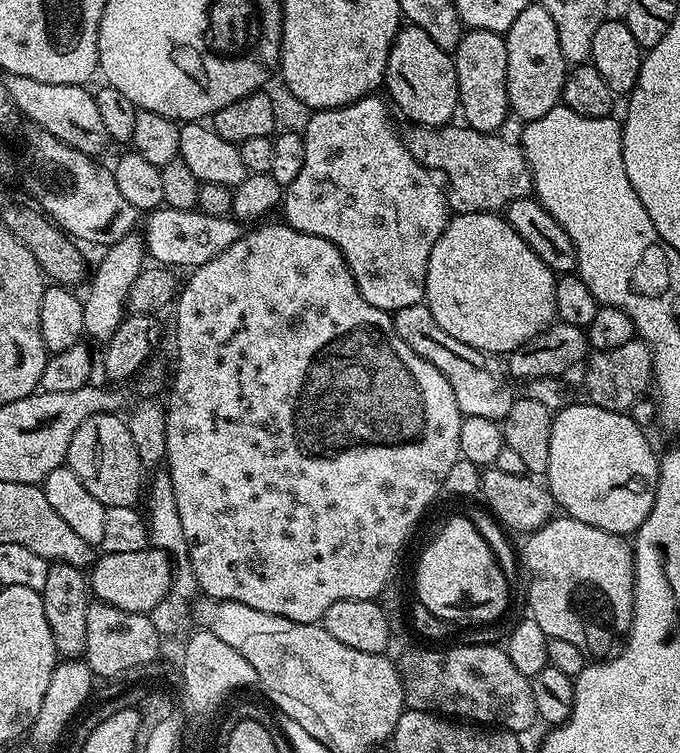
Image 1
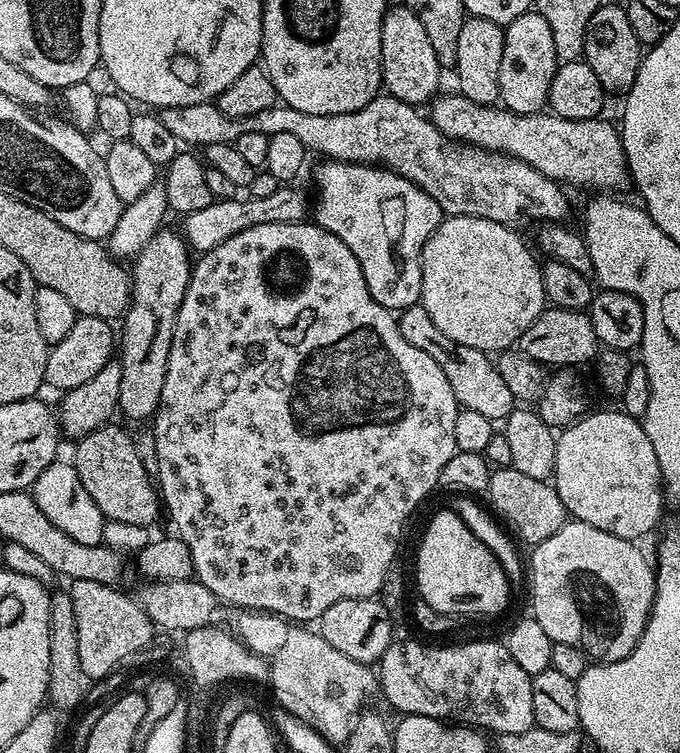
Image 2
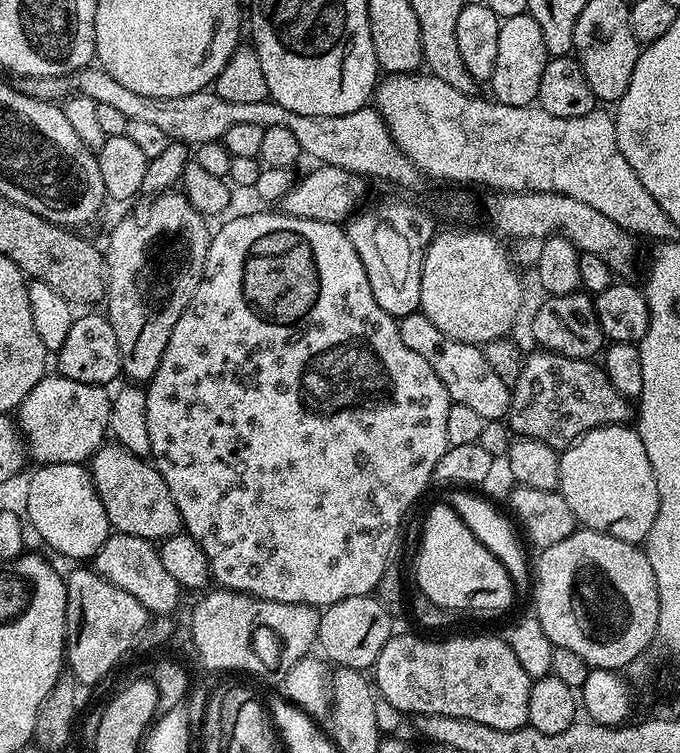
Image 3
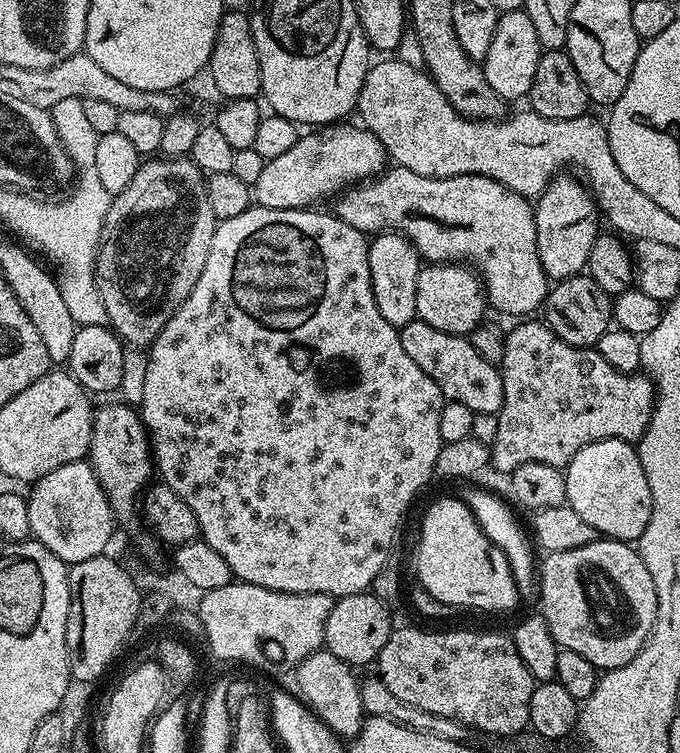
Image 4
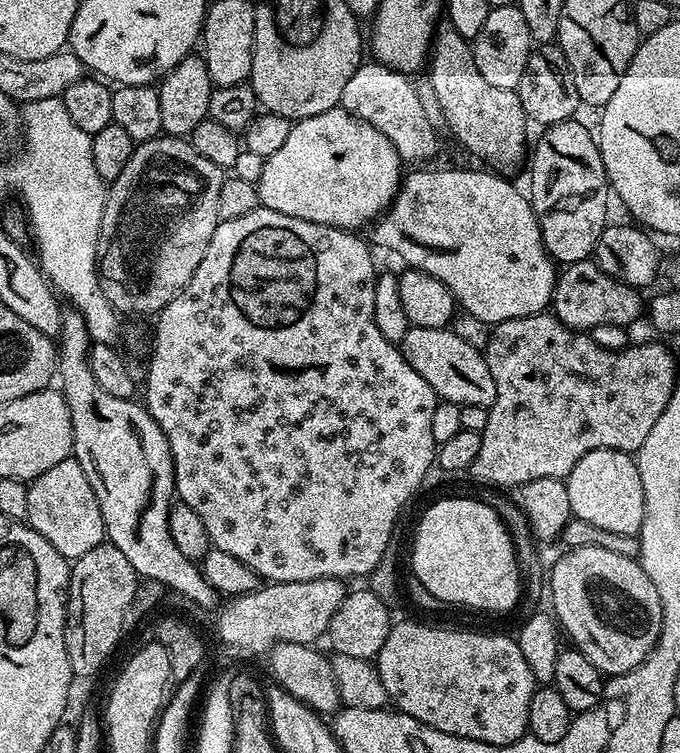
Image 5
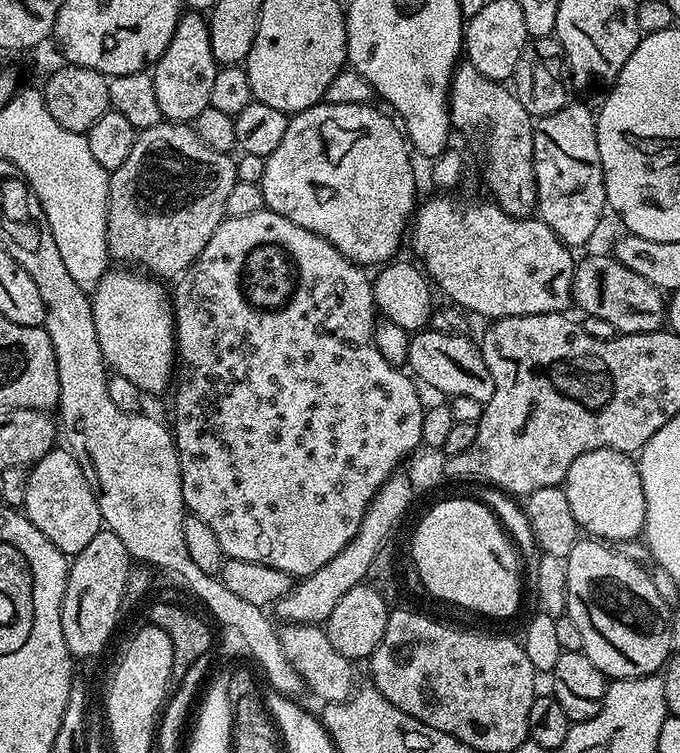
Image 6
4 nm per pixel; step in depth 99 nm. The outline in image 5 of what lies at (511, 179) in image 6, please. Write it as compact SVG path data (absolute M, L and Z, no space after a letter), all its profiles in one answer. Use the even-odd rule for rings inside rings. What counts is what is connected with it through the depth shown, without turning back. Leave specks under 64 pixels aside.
M450 26L437 27L434 33L434 43L430 49L430 67L427 69L428 80L432 83L432 96L444 115L450 131L456 135L456 140L464 148L469 148L480 160L485 160L487 167L492 170L504 170L500 168L516 168L520 163L525 163L526 148L524 143L528 140L528 128L530 121L528 115L522 110L520 95L514 88L494 86L487 78L478 74L478 66L474 62L472 45L458 30Z

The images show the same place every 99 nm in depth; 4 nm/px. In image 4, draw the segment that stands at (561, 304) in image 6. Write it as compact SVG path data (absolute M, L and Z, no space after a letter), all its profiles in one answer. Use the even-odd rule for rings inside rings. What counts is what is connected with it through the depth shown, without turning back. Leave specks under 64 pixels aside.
M399 166L389 167L380 173L379 176L367 181L361 182L355 186L349 187L347 190L339 193L338 199L335 201L334 215L342 222L346 222L350 226L354 226L354 230L365 234L379 234L382 232L399 232L400 235L408 239L410 243L416 247L420 253L421 261L431 262L433 264L451 264L453 262L468 262L464 260L472 259L471 267L482 277L482 283L486 293L486 300L489 305L492 304L500 312L505 312L508 316L520 316L516 318L524 318L543 305L545 298L548 296L550 281L547 274L542 270L542 262L538 258L538 242L536 241L536 214L533 205L530 203L529 197L518 194L514 190L510 190L506 186L502 186L502 182L498 182L494 178L486 178L478 174L462 174L454 178L426 178L422 174L414 174L410 170Z

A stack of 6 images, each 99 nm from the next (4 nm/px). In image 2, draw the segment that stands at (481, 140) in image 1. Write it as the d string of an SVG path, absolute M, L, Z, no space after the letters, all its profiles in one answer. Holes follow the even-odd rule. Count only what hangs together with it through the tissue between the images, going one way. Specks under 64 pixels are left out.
M377 94L366 106L346 114L302 114L302 110L294 110L287 106L277 106L270 110L262 110L259 114L250 114L246 118L231 120L214 102L195 104L194 106L174 106L159 109L158 115L163 125L168 127L170 134L179 140L181 145L196 146L201 149L219 144L235 144L238 134L261 132L267 136L274 134L294 134L298 142L309 153L318 152L322 158L341 160L347 164L375 164L397 172L402 178L414 182L434 202L438 202L441 213L445 217L469 216L470 218L486 218L490 222L519 225L519 220L536 220L535 222L564 222L568 216L568 196L563 187L556 181L546 178L534 166L522 162L513 156L503 156L500 152L487 152L484 148L473 148L471 144L461 144L452 140L432 124L427 115L419 116L413 105L402 102L387 94Z

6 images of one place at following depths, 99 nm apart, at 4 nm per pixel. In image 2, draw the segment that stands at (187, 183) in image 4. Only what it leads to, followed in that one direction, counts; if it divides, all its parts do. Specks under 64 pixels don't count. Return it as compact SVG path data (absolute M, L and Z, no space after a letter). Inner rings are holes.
M169 230L157 232L150 242L131 261L130 279L132 281L132 300L128 310L122 317L124 329L118 332L118 363L122 370L120 383L119 415L128 420L151 421L160 408L162 386L166 382L166 366L170 358L170 342L174 338L174 326L178 318L178 310L182 306L182 298L186 298L188 283L192 277L194 256L188 247L188 241L176 236Z

